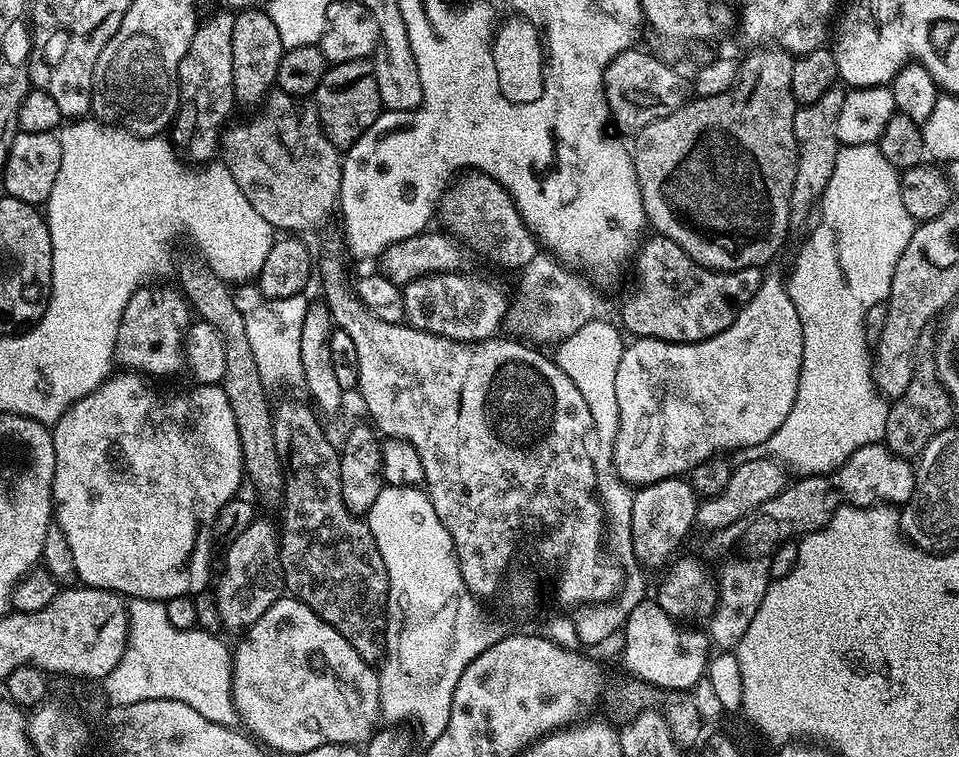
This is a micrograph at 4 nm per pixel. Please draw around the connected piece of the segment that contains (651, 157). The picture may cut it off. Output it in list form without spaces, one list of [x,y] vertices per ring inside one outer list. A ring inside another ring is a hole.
[[[760,46],[736,69],[736,80],[722,94],[689,99],[666,118],[635,133],[632,165],[642,194],[644,218],[657,233],[682,246],[694,262],[715,272],[763,269],[777,259],[792,224],[792,191],[796,173],[794,114],[797,102],[790,90],[793,53]]]

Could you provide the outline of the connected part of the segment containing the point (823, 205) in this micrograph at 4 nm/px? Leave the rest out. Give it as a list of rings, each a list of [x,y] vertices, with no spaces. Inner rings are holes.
[[[879,143],[841,147],[818,210],[821,210],[820,225],[803,241],[799,251],[804,260],[791,265],[786,280],[788,293],[802,322],[804,349],[798,394],[794,406],[790,406],[790,414],[786,414],[786,422],[782,422],[762,445],[771,459],[789,469],[792,467],[801,477],[835,472],[854,450],[883,441],[888,408],[872,385],[870,341],[864,336],[864,319],[870,306],[887,301],[894,266],[898,266],[898,258],[902,258],[902,250],[906,250],[914,227],[912,216],[906,214],[906,206],[902,206],[900,172],[886,162]],[[830,234],[850,236],[842,240],[842,258],[848,256],[848,260],[842,262],[842,266],[848,266],[846,272],[842,272],[844,286],[836,276],[828,282],[806,282],[806,290],[802,290],[802,274],[814,274],[814,266],[808,264],[810,260],[806,258],[808,252],[814,250],[814,246],[826,246],[828,240],[832,240],[828,238]]]

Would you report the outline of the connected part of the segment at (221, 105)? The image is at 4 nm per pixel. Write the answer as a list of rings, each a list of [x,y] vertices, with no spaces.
[[[230,11],[220,12],[196,29],[194,38],[178,66],[180,104],[170,125],[171,143],[185,161],[208,162],[217,155],[221,143],[224,119],[231,114],[236,104],[234,94],[234,22]]]

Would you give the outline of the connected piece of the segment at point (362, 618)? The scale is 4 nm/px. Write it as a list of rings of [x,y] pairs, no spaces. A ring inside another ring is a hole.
[[[277,403],[272,410],[274,446],[278,450],[280,467],[284,470],[285,478],[282,493],[284,517],[278,520],[280,574],[284,577],[285,589],[295,599],[310,606],[310,610],[314,610],[318,618],[322,618],[322,622],[334,626],[334,630],[338,630],[338,634],[342,634],[342,638],[346,638],[346,642],[350,642],[350,646],[354,646],[354,650],[358,650],[364,660],[376,662],[384,655],[382,625],[388,606],[386,562],[382,562],[382,554],[367,519],[361,518],[346,506],[340,485],[340,453],[337,445],[332,445],[324,437],[317,413],[305,404]],[[320,544],[328,544],[328,560],[332,563],[332,569],[324,568],[321,572]]]

